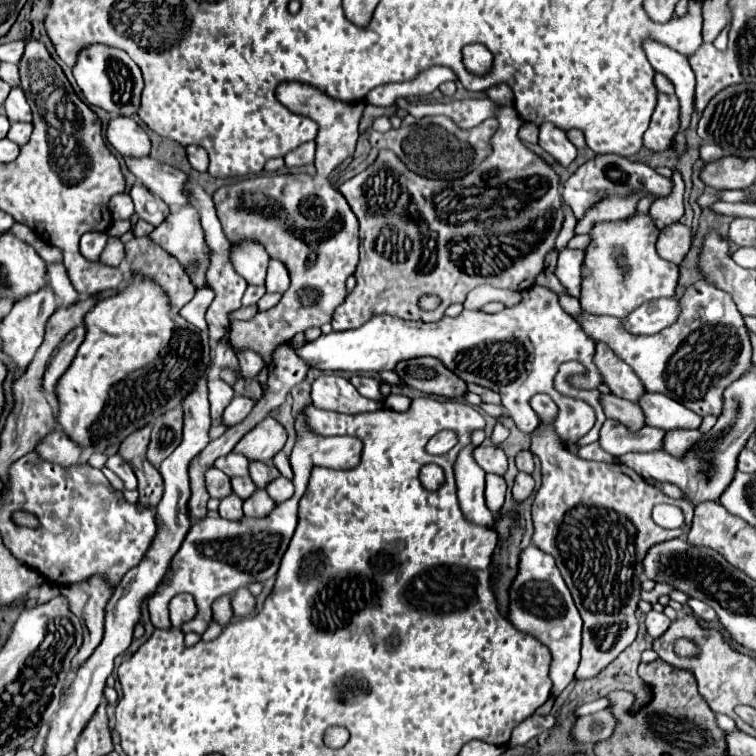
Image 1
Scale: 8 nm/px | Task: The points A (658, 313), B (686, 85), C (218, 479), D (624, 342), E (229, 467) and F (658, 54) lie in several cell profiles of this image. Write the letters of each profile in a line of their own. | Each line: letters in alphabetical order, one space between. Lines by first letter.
A
B F
C
D
E

